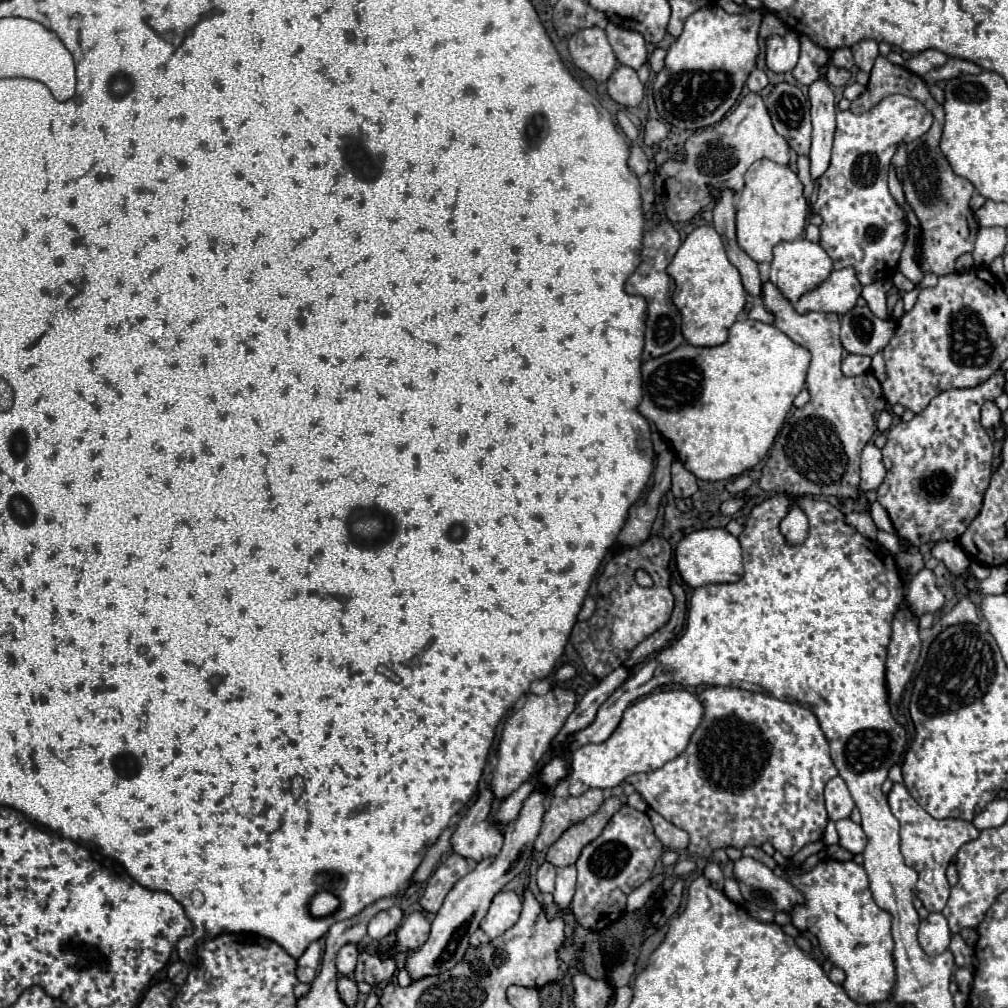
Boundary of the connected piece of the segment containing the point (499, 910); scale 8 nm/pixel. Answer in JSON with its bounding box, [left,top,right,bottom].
[481,891,521,937]

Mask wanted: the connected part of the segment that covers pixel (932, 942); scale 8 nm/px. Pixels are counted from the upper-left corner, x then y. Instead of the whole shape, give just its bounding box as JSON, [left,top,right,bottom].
[919,913,951,955]

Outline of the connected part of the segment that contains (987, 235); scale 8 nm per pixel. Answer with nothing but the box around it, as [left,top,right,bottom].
[973,227,1007,267]

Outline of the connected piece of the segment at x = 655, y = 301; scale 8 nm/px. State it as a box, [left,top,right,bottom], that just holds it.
[625,221,685,361]

